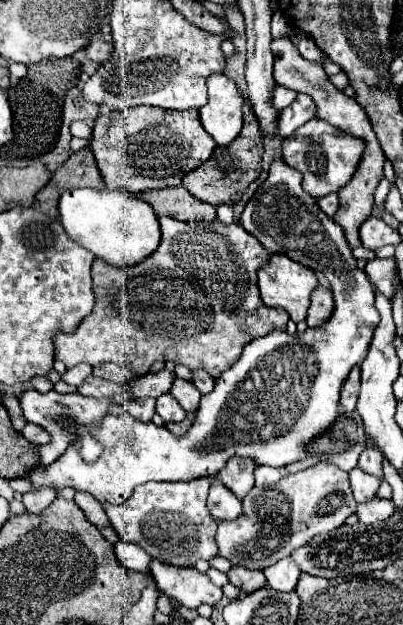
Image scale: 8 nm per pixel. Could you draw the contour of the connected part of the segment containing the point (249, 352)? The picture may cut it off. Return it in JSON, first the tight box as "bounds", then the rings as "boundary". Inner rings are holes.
{"bounds":[25,159,379,505],"boundary":[[[277,159],[269,169],[269,177],[265,179],[263,187],[259,187],[247,201],[241,213],[241,225],[271,253],[283,253],[301,265],[321,265],[319,269],[329,279],[335,299],[335,311],[329,323],[323,323],[317,329],[307,329],[305,333],[289,335],[287,331],[273,331],[261,339],[253,339],[243,349],[241,359],[215,379],[213,391],[201,397],[195,421],[183,435],[173,435],[165,425],[157,427],[153,421],[143,423],[131,419],[129,415],[105,415],[101,423],[89,427],[91,437],[103,447],[101,459],[87,465],[87,461],[81,457],[81,445],[71,443],[61,459],[49,467],[37,465],[27,471],[25,479],[33,483],[33,489],[51,487],[61,493],[63,487],[69,487],[73,491],[91,493],[97,501],[121,505],[125,499],[129,499],[137,485],[147,481],[191,481],[199,477],[215,477],[225,467],[227,459],[235,455],[249,457],[257,465],[269,467],[285,467],[309,457],[307,445],[323,437],[339,417],[339,391],[349,371],[359,365],[361,359],[365,359],[365,351],[369,347],[369,339],[373,339],[373,327],[377,327],[379,315],[373,305],[373,285],[369,283],[367,273],[357,269],[343,229],[317,207],[317,201],[307,191],[303,191],[301,179],[303,175],[299,171],[289,167],[283,159]]]}

